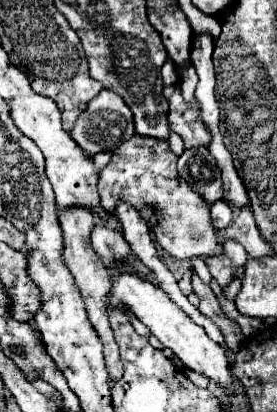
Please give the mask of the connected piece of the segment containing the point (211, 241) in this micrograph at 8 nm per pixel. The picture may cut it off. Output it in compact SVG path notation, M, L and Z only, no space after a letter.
M134 135L114 151L112 163L100 171L98 191L102 205L106 211L114 211L120 199L134 205L154 229L162 249L180 261L200 255L218 257L222 255L222 245L218 245L218 235L210 221L210 203L178 175L176 161L178 157L170 151L168 141Z

